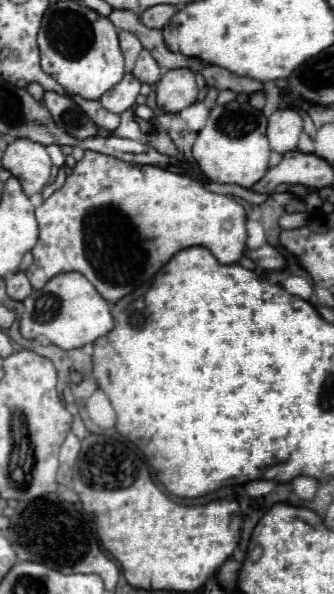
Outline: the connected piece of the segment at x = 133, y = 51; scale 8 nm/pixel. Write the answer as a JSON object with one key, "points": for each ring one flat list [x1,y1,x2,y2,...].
{"points":[[120,31,120,47,122,47,122,53,124,53,124,59,126,59,126,71,130,73,134,69,134,63,142,51,142,45,138,41,138,37,134,33,128,33,128,31]]}

